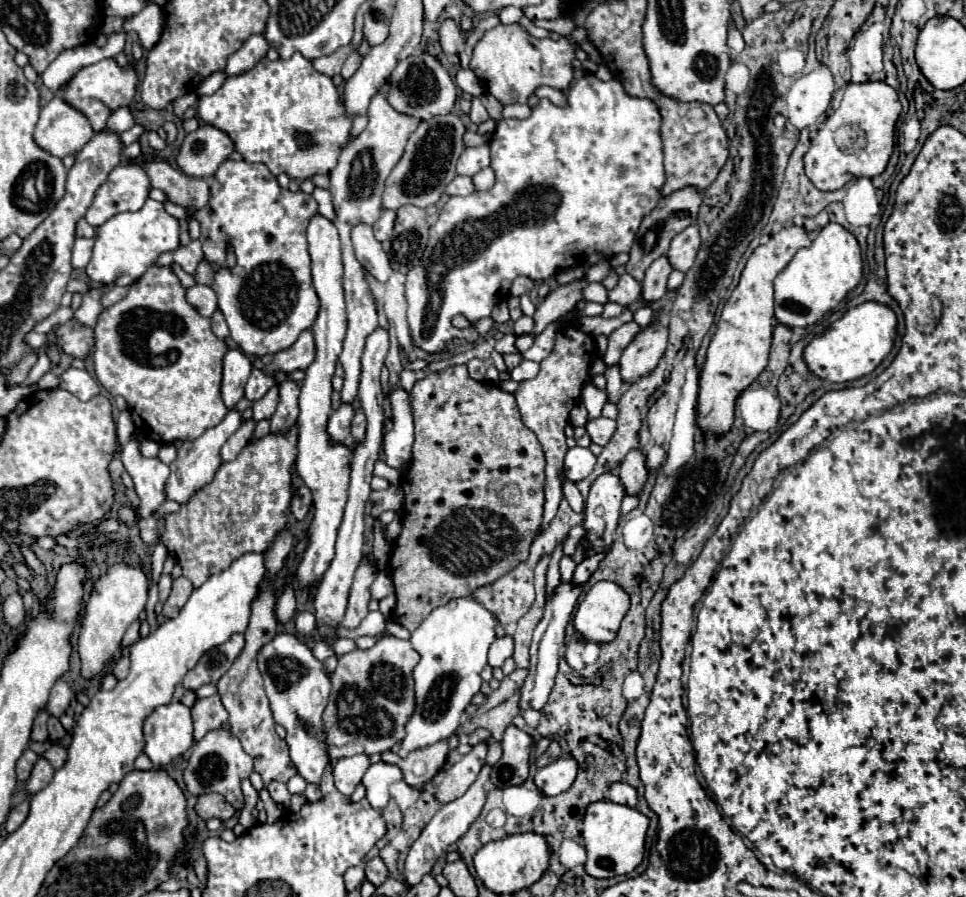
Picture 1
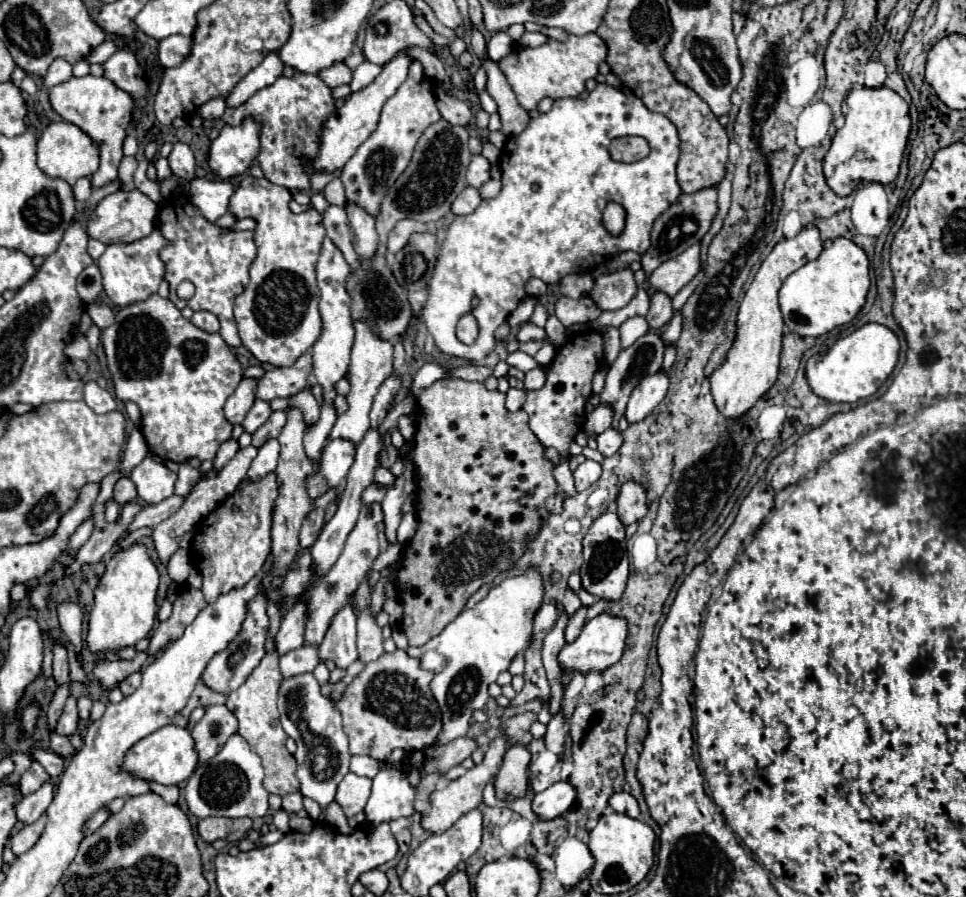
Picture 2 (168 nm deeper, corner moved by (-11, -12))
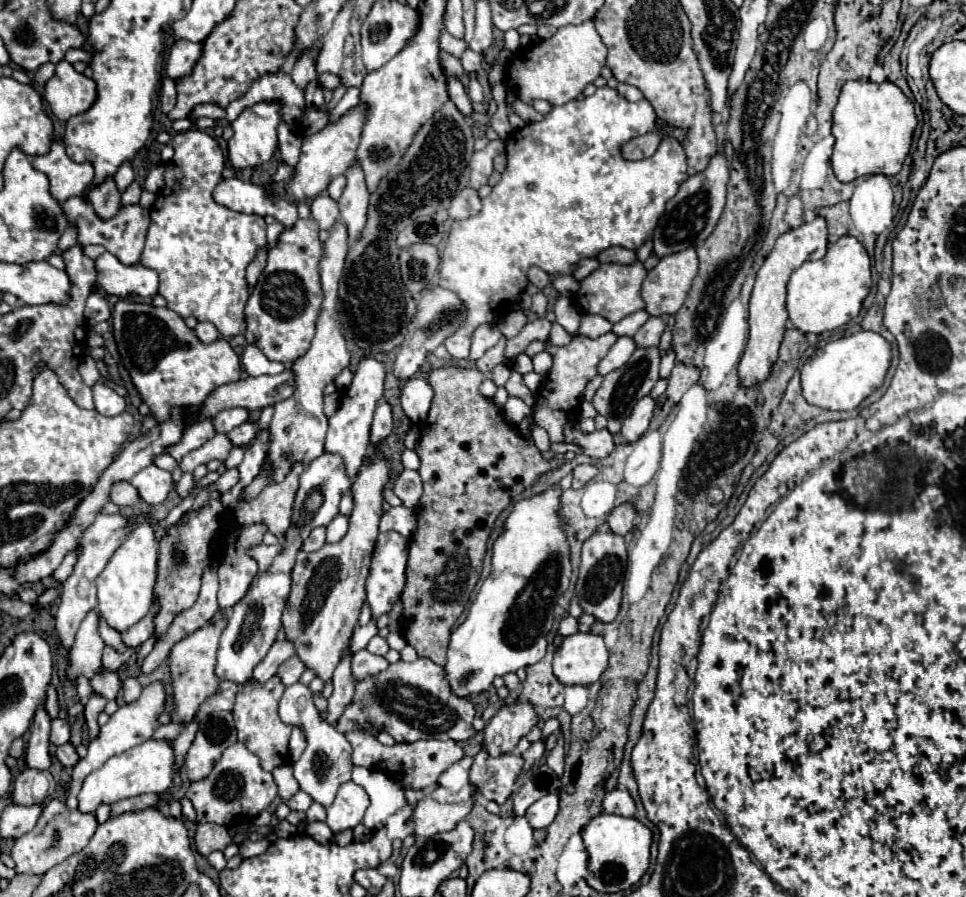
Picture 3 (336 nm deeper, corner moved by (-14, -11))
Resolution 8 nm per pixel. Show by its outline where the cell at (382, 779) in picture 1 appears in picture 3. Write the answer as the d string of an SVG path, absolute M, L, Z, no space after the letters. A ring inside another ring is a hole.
M353 768L353 782L359 784L369 794L369 808L365 812L363 824L369 830L379 830L385 820L407 806L405 792L399 784L385 772L373 768Z

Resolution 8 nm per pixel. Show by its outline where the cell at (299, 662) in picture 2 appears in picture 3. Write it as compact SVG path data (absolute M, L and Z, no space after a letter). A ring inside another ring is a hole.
M291 656L289 660L285 660L285 662L279 666L277 676L281 678L281 682L283 682L285 686L291 686L291 684L295 684L295 682L301 678L303 670L305 670L303 662L301 662L297 656Z

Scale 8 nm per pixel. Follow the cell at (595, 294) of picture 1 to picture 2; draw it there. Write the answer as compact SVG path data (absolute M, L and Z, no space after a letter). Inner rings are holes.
M560 297L556 301L556 317L562 321L564 327L570 327L574 323L588 323L598 319L602 309L592 301L592 297L580 297L580 299L570 299L570 297Z

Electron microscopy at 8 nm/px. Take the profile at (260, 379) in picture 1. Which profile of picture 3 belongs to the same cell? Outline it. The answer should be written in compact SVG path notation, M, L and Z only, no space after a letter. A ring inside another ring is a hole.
M245 422L239 428L233 428L227 434L227 438L231 440L233 446L243 446L243 444L247 444L247 442L251 442L255 438L255 432L257 432L257 424L255 422Z

